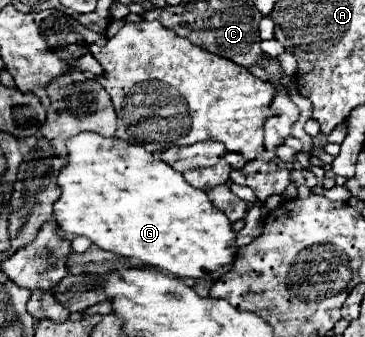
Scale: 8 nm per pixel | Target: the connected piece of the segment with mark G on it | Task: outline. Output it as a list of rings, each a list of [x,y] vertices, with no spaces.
[[[79,133],[71,137],[65,147],[67,163],[57,175],[61,197],[55,201],[53,211],[55,221],[63,231],[83,235],[105,251],[133,257],[177,277],[219,279],[231,269],[237,249],[229,219],[211,205],[205,191],[193,189],[181,173],[171,169],[171,165],[165,165],[155,153],[145,151],[143,145],[133,145],[117,137],[99,137],[97,133]]]

